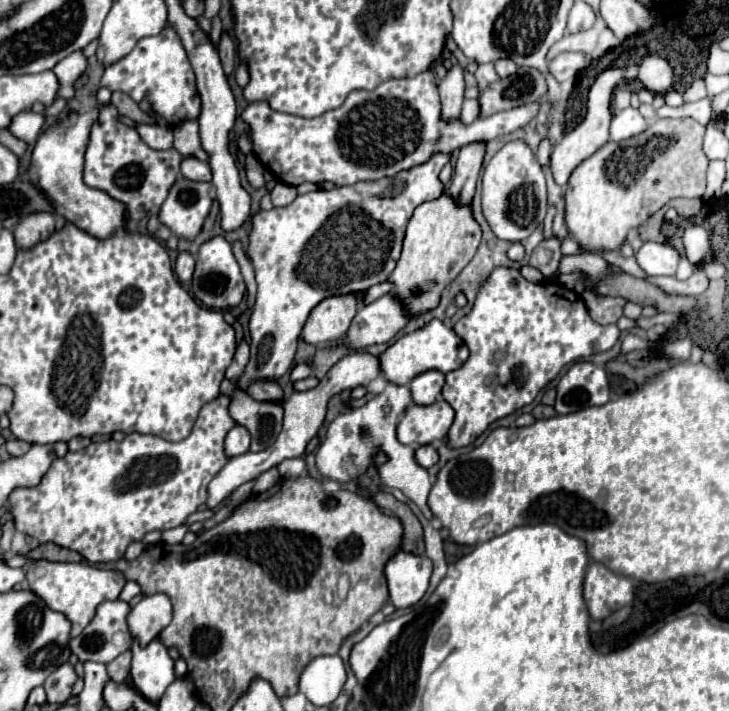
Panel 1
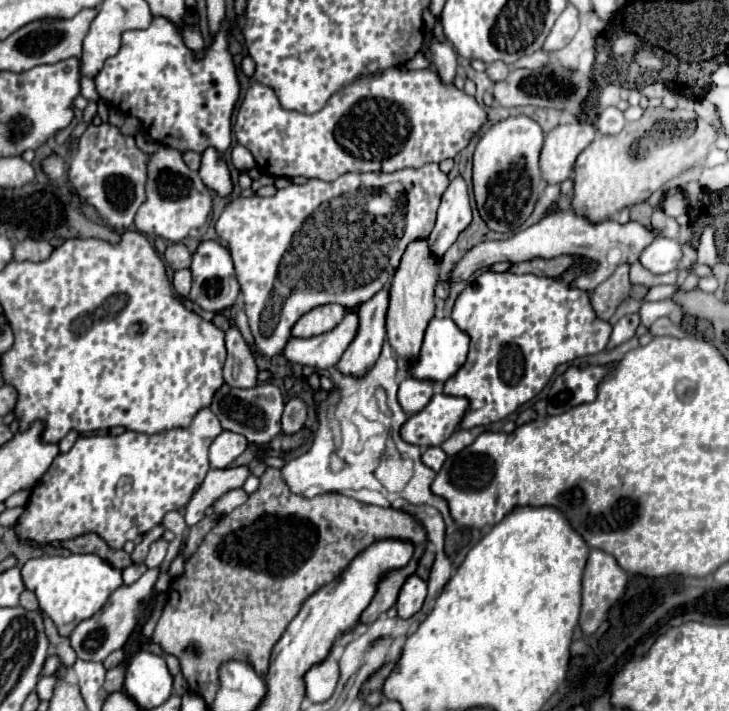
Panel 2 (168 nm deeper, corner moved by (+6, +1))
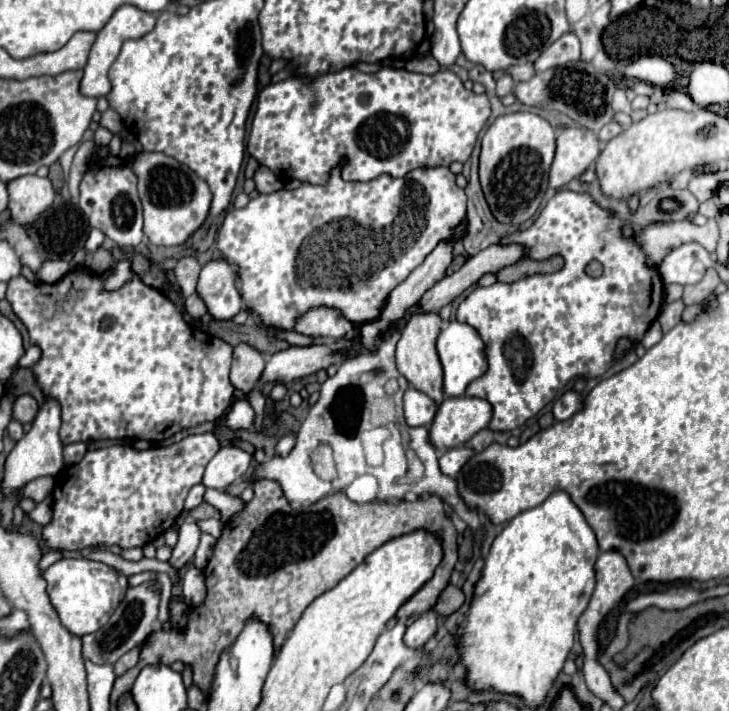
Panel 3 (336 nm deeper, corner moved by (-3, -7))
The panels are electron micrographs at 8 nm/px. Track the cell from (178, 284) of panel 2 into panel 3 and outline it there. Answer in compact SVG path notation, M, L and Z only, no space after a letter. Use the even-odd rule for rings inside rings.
M193 294L193 296L189 296L187 300L185 300L185 306L187 306L187 312L193 316L193 318L203 318L205 314L207 314L207 308L205 308L205 302L197 296L197 294Z

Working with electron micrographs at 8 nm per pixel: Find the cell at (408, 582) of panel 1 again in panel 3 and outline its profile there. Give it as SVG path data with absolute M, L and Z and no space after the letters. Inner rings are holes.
M433 610L421 614L405 632L403 640L409 648L425 648L437 634L437 616Z

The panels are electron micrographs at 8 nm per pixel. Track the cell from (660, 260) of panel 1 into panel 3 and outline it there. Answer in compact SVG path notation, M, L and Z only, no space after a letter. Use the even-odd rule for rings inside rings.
M695 242L675 248L669 256L663 258L659 274L665 284L697 284L703 280L705 272L713 266L709 252Z

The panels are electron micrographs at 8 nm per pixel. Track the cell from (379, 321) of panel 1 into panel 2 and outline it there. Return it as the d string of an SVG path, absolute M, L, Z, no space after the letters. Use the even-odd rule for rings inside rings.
M350 310L344 320L330 332L314 338L290 338L288 346L284 348L284 356L290 362L328 370L350 346L350 340L354 340L354 332L358 332L358 314Z

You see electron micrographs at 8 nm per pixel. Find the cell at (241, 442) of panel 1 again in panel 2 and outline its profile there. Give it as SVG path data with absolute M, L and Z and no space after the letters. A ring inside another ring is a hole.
M222 432L210 446L210 466L226 468L248 448L248 440L236 432Z

